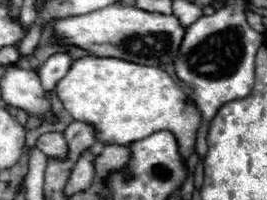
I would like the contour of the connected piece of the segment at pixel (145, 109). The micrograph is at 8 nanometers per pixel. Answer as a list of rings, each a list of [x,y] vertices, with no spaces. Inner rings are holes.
[[[85,56],[73,62],[67,76],[59,80],[55,92],[75,120],[95,128],[101,144],[131,144],[159,130],[169,130],[175,134],[183,158],[187,158],[195,148],[201,114],[195,102],[161,68],[117,58]]]

